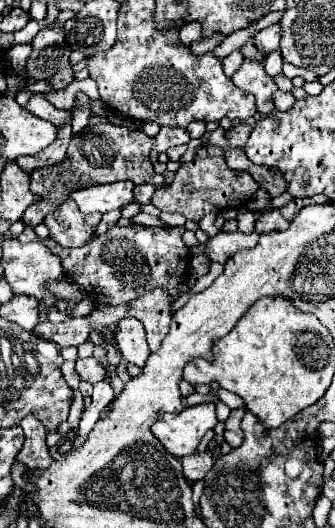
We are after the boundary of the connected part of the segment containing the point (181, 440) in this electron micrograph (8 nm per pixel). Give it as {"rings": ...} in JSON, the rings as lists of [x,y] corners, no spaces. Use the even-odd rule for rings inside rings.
{"rings":[[[203,402],[197,406],[189,406],[179,414],[163,414],[151,426],[151,432],[169,454],[173,454],[175,458],[183,458],[197,450],[205,432],[215,428],[215,424],[215,404]]]}

